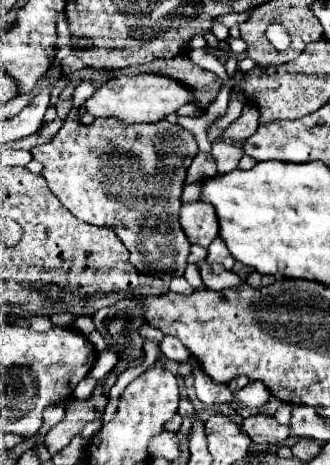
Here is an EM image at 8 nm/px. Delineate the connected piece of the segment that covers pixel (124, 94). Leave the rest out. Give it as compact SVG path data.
M139 73L107 79L95 91L95 95L87 99L85 109L93 117L117 117L121 123L131 125L131 123L157 123L191 101L195 101L195 91L185 83L159 73Z

